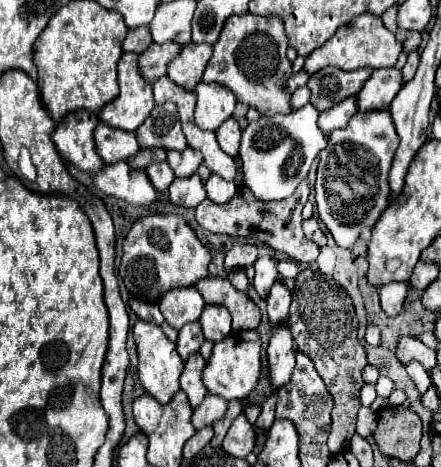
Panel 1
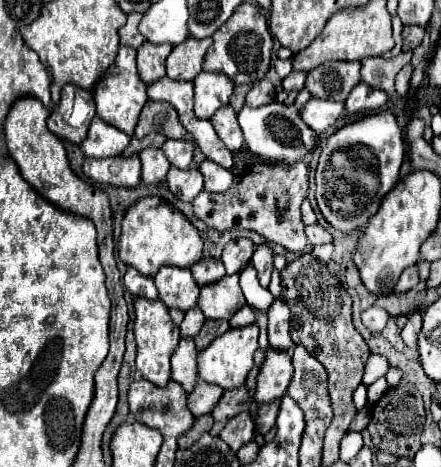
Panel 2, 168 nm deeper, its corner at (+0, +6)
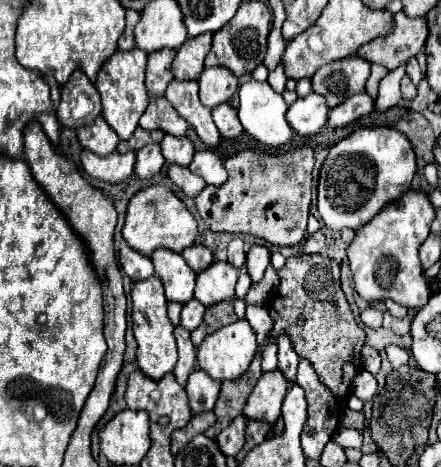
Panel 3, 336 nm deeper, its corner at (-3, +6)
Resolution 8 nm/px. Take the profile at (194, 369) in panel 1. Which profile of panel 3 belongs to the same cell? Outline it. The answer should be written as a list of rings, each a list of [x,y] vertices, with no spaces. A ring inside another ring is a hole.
[[[180,325],[174,331],[176,343],[178,343],[178,363],[174,367],[176,381],[186,387],[188,375],[196,369],[196,347],[190,341],[190,333],[186,329],[180,329]]]

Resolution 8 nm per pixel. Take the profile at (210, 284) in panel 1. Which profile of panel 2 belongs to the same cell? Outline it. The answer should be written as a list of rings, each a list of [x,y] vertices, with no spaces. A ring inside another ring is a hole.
[[[201,259],[191,265],[191,273],[197,285],[209,285],[209,281],[219,281],[225,275],[225,267],[219,259]]]

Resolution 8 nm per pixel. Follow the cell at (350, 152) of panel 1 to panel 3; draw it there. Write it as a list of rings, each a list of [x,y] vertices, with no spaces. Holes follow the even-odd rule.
[[[362,127],[330,151],[320,169],[318,211],[326,227],[358,229],[366,225],[386,203],[396,201],[410,189],[416,171],[416,159],[408,137],[394,127]]]

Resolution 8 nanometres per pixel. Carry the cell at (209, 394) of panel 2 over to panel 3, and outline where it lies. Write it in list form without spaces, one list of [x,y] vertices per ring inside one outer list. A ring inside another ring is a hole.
[[[196,369],[186,385],[186,393],[190,399],[190,409],[194,415],[202,411],[210,411],[220,393],[220,381],[208,377],[204,371]]]

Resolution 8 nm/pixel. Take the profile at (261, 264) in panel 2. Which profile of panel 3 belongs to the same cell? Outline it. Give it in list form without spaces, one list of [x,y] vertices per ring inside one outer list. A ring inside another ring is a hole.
[[[252,245],[252,249],[248,251],[248,273],[252,277],[252,281],[260,281],[264,277],[266,267],[270,265],[270,251],[262,245]]]

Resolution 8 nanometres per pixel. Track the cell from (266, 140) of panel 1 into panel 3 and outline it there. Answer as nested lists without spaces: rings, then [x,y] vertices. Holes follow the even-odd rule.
[[[250,79],[240,85],[240,107],[238,107],[238,119],[244,127],[244,131],[256,139],[258,143],[266,147],[278,147],[282,143],[288,143],[294,137],[294,129],[286,121],[286,109],[288,105],[284,103],[282,95],[276,93],[266,81],[260,83],[256,79]]]

